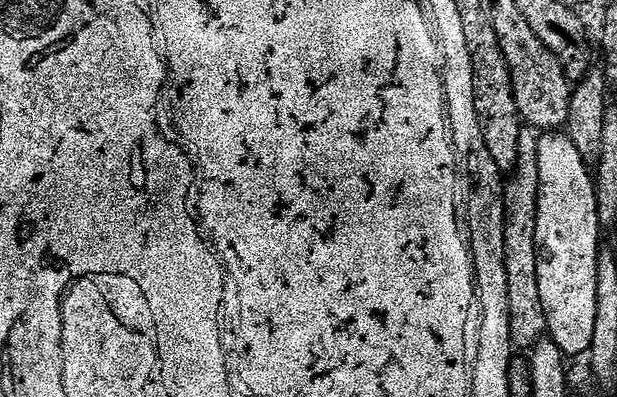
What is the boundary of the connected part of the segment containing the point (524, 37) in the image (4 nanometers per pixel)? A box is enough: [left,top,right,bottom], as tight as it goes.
[494,16,571,131]

